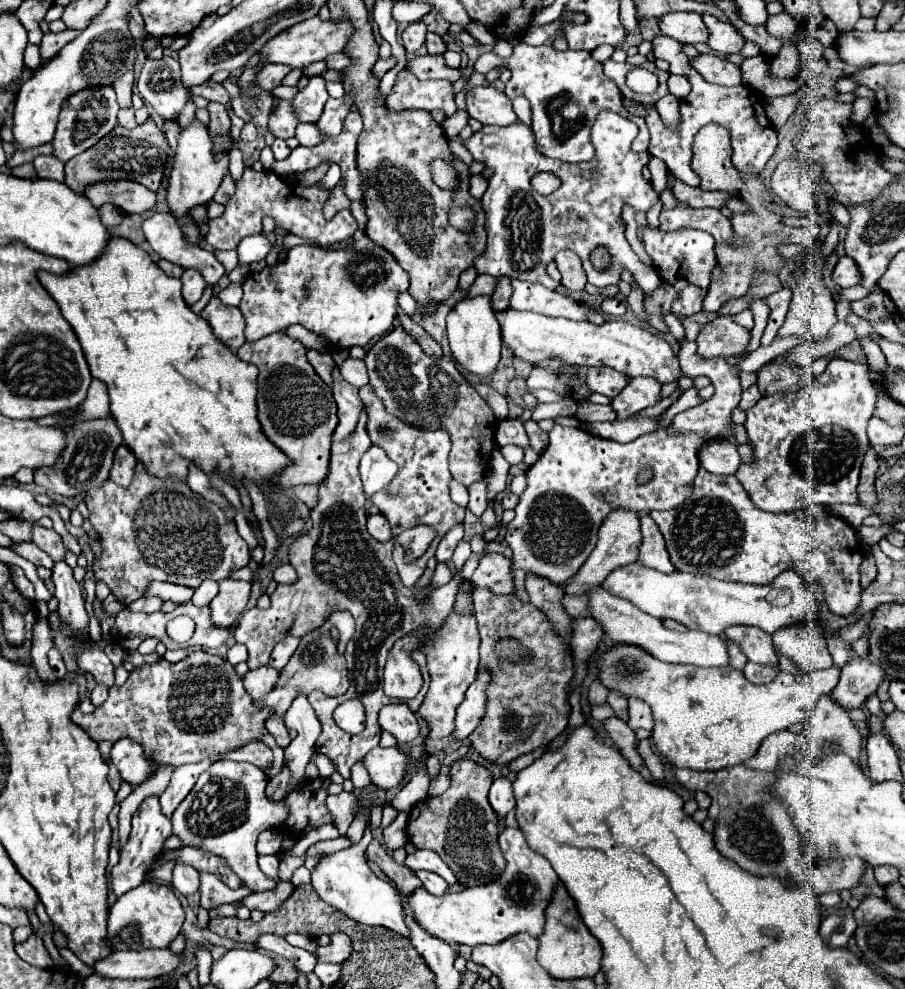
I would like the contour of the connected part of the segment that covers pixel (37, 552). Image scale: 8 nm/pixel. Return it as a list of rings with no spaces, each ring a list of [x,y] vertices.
[[[31,542],[31,544],[17,544],[17,546],[13,546],[13,550],[15,550],[19,556],[23,556],[25,560],[29,560],[31,564],[35,564],[35,566],[45,566],[45,568],[53,570],[53,560],[49,558],[49,554],[45,554],[41,548],[33,546],[33,542]]]

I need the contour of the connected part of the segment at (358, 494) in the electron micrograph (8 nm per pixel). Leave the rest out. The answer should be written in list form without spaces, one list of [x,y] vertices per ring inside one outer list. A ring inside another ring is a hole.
[[[365,408],[361,412],[357,430],[349,434],[349,438],[341,442],[333,442],[331,446],[331,464],[329,464],[329,476],[319,486],[319,504],[315,510],[311,510],[311,522],[313,528],[297,536],[295,542],[289,548],[289,562],[299,574],[299,582],[293,586],[277,584],[275,592],[271,594],[271,608],[251,608],[241,614],[239,624],[235,628],[235,642],[245,644],[249,650],[247,664],[249,668],[257,668],[265,664],[265,656],[271,654],[273,646],[293,634],[301,638],[305,632],[321,626],[325,618],[333,610],[347,610],[353,614],[357,622],[357,630],[347,642],[345,658],[349,666],[349,690],[347,694],[337,697],[326,697],[319,690],[309,694],[309,704],[317,712],[317,718],[323,726],[321,736],[315,742],[315,752],[327,756],[335,770],[347,780],[351,778],[351,766],[359,762],[371,748],[375,748],[377,742],[377,712],[393,702],[387,698],[381,690],[381,674],[387,660],[389,650],[393,648],[393,642],[403,638],[405,634],[431,634],[437,630],[441,622],[451,614],[455,594],[463,582],[461,578],[461,564],[457,566],[455,578],[445,584],[443,588],[433,590],[429,604],[417,604],[413,594],[419,588],[425,588],[431,584],[433,570],[437,566],[435,558],[429,560],[425,574],[417,580],[417,586],[405,588],[399,580],[399,574],[395,570],[393,558],[389,548],[393,544],[389,542],[377,542],[365,528],[367,516],[365,516],[365,494],[359,478],[359,460],[369,450],[371,438],[365,430],[367,414]],[[357,698],[365,706],[367,722],[365,730],[361,734],[347,734],[339,726],[333,724],[331,712],[345,700]]]

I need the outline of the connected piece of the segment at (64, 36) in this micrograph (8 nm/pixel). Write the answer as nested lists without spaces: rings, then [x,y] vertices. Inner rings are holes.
[[[63,30],[63,32],[59,32],[59,34],[45,34],[43,38],[41,38],[41,44],[39,44],[39,52],[41,52],[41,60],[49,60],[49,58],[55,58],[59,52],[61,52],[61,48],[69,42],[69,40],[73,40],[75,36],[77,36],[79,32],[77,30]]]

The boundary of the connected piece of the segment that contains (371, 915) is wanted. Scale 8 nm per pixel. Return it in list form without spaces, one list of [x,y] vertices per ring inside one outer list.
[[[367,830],[367,834],[363,836],[363,840],[359,844],[355,844],[351,848],[345,848],[345,850],[339,850],[331,856],[321,856],[319,866],[311,874],[311,884],[313,884],[313,888],[315,888],[315,892],[319,894],[321,900],[335,906],[337,910],[341,910],[349,918],[353,918],[357,922],[363,922],[363,924],[371,924],[371,926],[373,924],[375,926],[385,926],[385,928],[389,928],[397,934],[409,936],[409,930],[407,930],[405,918],[403,918],[401,898],[393,890],[393,886],[379,880],[371,872],[371,868],[367,866],[365,848],[367,848],[369,842],[371,842],[371,830]]]

